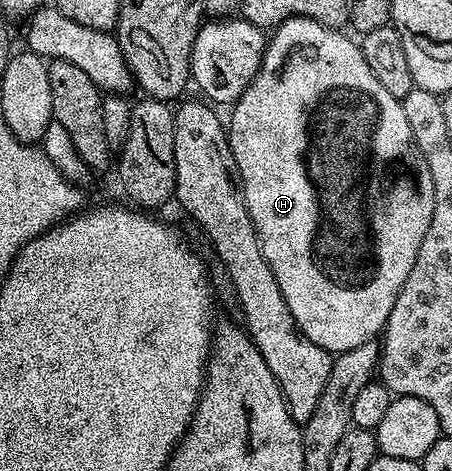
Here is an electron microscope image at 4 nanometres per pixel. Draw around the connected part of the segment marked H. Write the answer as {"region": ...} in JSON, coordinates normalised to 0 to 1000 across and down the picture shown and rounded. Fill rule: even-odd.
{"region":[[[642,36],[624,47],[595,72],[571,157],[507,234],[509,257],[504,248],[509,316],[518,323],[535,412],[562,488],[571,493],[584,550],[593,567],[602,567],[602,584],[611,584],[611,601],[619,601],[619,626],[628,626],[628,643],[637,643],[655,694],[664,694],[699,737],[717,737],[735,754],[779,745],[779,737],[830,722],[852,701],[858,669],[867,652],[876,652],[876,626],[885,626],[885,609],[894,609],[894,592],[912,584],[912,558],[920,558],[920,541],[929,541],[929,516],[938,516],[947,473],[956,473],[960,437],[956,363],[947,363],[947,346],[912,295],[912,270],[903,270],[889,219],[850,193],[832,159],[823,159],[823,142],[805,127],[799,93],[765,74],[679,36]]]}

